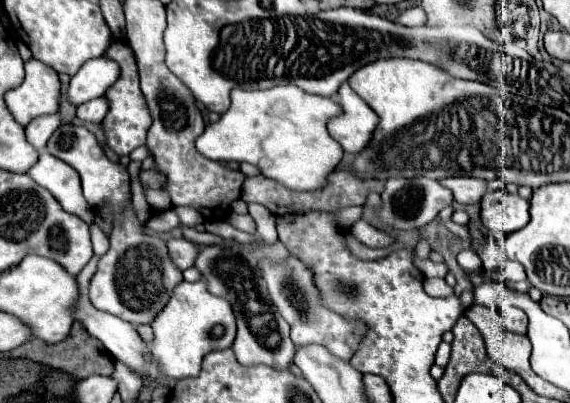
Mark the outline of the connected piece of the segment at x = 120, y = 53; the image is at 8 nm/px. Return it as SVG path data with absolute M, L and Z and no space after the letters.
M112 38L108 50L104 52L106 58L112 58L120 66L120 78L106 90L104 98L108 98L108 114L102 120L102 130L104 130L104 140L110 150L114 150L118 156L128 156L134 148L146 144L146 132L152 124L150 110L146 106L144 94L138 88L138 70L136 70L136 60L132 48L122 42Z

